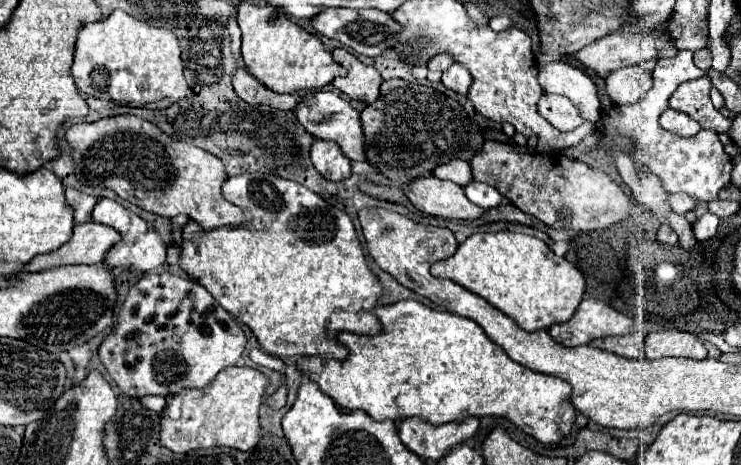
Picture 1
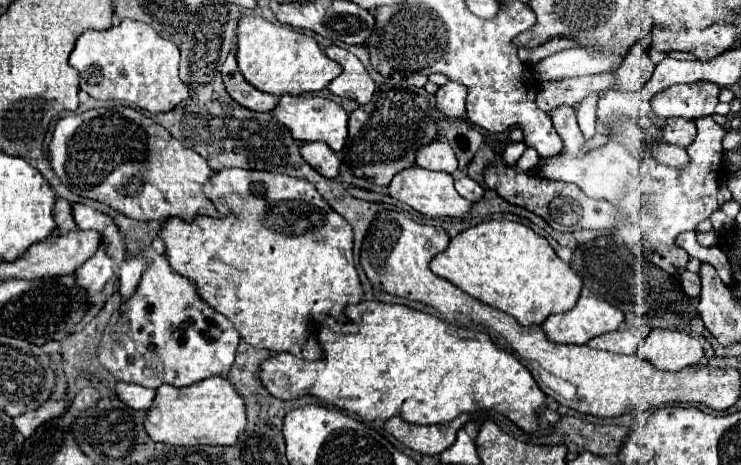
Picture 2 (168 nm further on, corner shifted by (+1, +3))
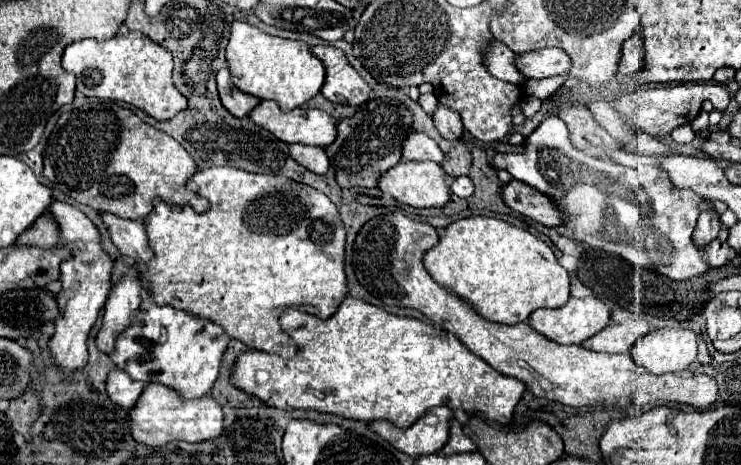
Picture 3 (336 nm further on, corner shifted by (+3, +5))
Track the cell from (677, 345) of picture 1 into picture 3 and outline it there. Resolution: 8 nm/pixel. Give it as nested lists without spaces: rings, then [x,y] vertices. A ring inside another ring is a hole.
[[[685,328],[651,330],[635,342],[631,354],[647,372],[679,372],[697,360],[697,338]]]

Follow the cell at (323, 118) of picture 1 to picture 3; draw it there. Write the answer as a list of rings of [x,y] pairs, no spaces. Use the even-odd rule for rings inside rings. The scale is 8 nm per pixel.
[[[261,100],[261,104],[249,114],[251,120],[255,120],[255,124],[267,128],[271,134],[275,134],[279,140],[289,142],[289,144],[311,144],[311,146],[327,146],[331,144],[331,140],[337,138],[337,124],[333,122],[331,114],[327,114],[325,110],[319,108],[293,108],[289,112],[283,112],[279,108],[279,104],[275,100]]]

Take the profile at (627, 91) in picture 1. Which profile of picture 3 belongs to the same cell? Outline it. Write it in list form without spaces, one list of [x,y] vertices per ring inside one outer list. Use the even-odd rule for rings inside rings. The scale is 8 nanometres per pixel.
[[[637,30],[623,44],[623,54],[619,60],[619,74],[629,76],[637,74],[645,68],[645,52],[643,52],[643,32]]]

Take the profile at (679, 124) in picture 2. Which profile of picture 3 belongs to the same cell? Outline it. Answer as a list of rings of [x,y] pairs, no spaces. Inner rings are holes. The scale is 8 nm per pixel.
[[[679,126],[671,132],[671,140],[677,144],[691,144],[695,140],[695,132],[689,126]]]

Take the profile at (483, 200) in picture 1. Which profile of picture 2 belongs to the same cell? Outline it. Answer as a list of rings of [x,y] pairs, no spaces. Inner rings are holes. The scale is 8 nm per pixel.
[[[457,178],[457,180],[455,180],[455,190],[457,190],[463,198],[467,198],[467,200],[471,200],[471,202],[481,200],[483,194],[485,194],[485,190],[483,190],[475,180],[471,180],[471,178]]]

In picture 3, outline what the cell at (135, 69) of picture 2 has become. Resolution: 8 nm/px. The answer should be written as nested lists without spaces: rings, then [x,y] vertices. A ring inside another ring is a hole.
[[[131,30],[127,36],[113,36],[109,40],[79,40],[65,48],[61,64],[67,72],[77,76],[77,90],[85,96],[121,100],[145,110],[155,120],[169,120],[187,108],[187,98],[173,84],[173,56],[167,48]]]

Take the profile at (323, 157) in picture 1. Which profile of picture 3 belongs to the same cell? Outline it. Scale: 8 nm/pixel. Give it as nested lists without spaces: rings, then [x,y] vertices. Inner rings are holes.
[[[293,144],[291,146],[291,156],[305,166],[307,170],[315,174],[327,174],[329,170],[329,158],[323,148],[319,146],[305,146],[305,144]]]

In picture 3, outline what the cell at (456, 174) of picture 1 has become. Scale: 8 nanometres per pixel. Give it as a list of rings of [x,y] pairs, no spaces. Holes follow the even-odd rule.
[[[411,132],[411,136],[407,136],[407,144],[403,144],[403,158],[415,162],[433,160],[439,164],[439,160],[443,160],[443,150],[427,134]]]

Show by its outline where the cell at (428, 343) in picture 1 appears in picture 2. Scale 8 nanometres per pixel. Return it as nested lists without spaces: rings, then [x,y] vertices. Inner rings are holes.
[[[377,300],[349,304],[345,316],[347,322],[339,322],[331,316],[315,318],[317,342],[323,350],[319,360],[307,362],[293,354],[275,354],[261,364],[257,378],[271,396],[293,400],[309,394],[323,400],[327,406],[357,414],[367,422],[375,422],[377,418],[385,422],[399,416],[411,424],[443,424],[463,412],[495,410],[525,432],[537,430],[537,410],[545,404],[547,396],[539,390],[531,372],[513,354],[499,350],[487,334],[455,328],[437,316]]]

